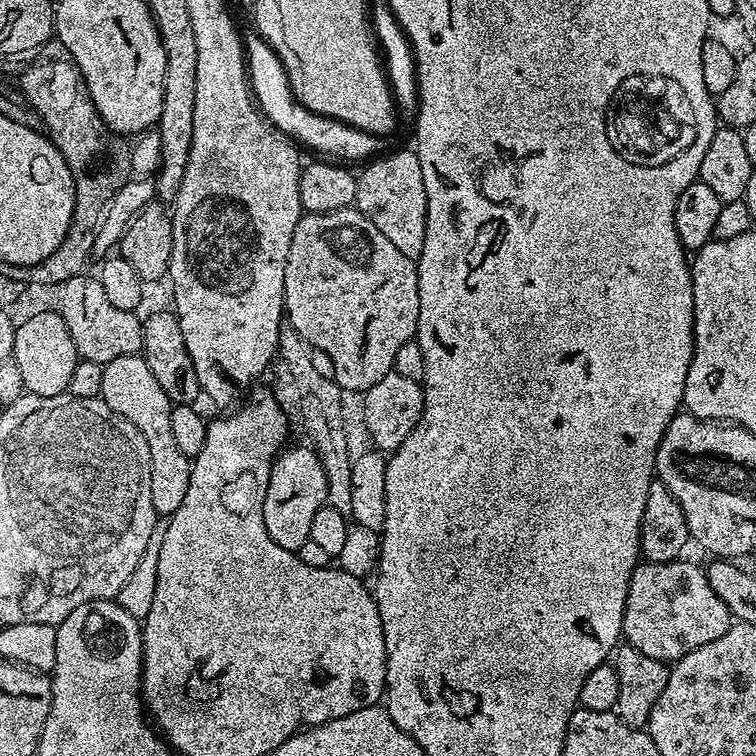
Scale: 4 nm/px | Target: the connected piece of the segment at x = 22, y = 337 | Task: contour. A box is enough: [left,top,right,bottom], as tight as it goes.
[12,311,78,396]

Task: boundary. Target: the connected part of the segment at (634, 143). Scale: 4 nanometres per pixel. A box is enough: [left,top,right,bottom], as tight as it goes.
[600,72,700,168]

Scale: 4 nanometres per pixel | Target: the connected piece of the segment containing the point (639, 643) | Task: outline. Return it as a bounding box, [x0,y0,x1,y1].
[622,558,734,661]

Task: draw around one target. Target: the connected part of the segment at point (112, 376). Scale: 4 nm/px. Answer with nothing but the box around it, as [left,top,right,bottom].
[99,355,192,518]

